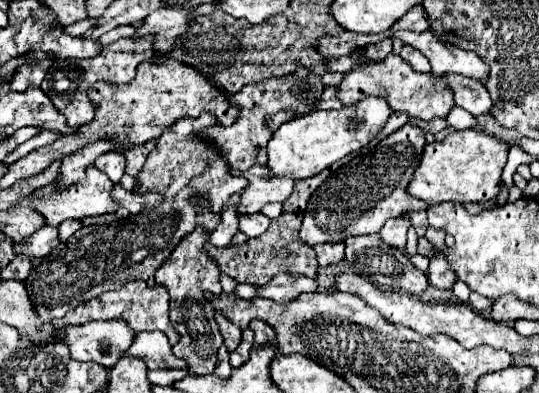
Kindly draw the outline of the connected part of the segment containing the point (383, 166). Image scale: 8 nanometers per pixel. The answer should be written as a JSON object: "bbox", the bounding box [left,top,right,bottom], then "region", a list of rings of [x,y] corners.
{"bbox":[300,123,428,247],"region":[[[408,123],[380,141],[372,151],[354,157],[348,165],[334,171],[308,201],[300,239],[312,247],[318,243],[338,243],[346,237],[378,233],[390,217],[426,211],[428,203],[422,203],[422,199],[412,199],[406,191],[416,167],[420,165],[424,145],[424,131]]]}

